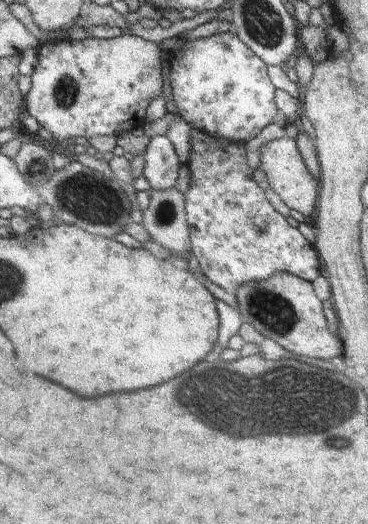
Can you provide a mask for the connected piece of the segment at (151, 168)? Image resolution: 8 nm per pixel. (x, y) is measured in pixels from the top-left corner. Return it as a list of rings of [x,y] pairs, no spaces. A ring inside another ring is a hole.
[[[165,135],[152,137],[145,157],[143,176],[148,180],[150,188],[159,191],[176,189],[180,176],[180,158],[170,138]]]

